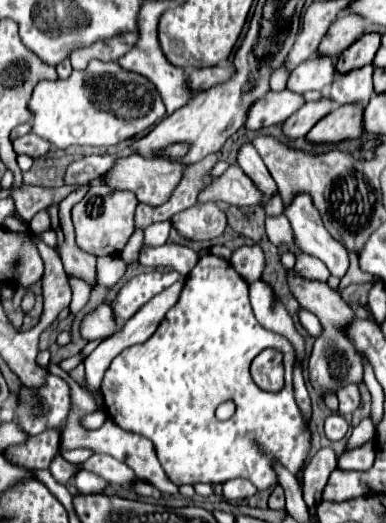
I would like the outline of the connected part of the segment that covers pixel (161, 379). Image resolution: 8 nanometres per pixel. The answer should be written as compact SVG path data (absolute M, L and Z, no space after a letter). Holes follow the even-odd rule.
M207 254L206 257L199 259L196 267L190 271L186 283L184 283L184 289L180 293L180 299L178 303L166 313L164 321L158 325L158 329L154 331L154 335L146 341L146 343L140 343L140 345L132 345L128 347L126 351L118 353L112 361L112 365L108 367L104 379L102 379L102 395L104 395L104 403L106 403L106 409L108 409L108 417L112 421L116 421L122 429L130 431L130 433L140 433L144 437L148 437L154 447L156 447L156 453L158 453L158 459L164 467L164 471L168 473L168 477L176 483L176 485L194 485L194 483L210 483L210 485L216 485L216 483L226 483L230 479L248 479L256 485L256 489L266 489L268 485L276 483L276 473L272 469L272 459L278 459L282 461L282 465L286 465L294 475L298 473L298 469L302 467L308 451L310 451L310 429L304 425L304 417L294 401L294 389L292 389L292 363L294 363L294 347L292 343L286 343L286 339L282 339L282 335L274 335L272 331L266 331L264 327L260 327L260 323L254 319L254 313L250 311L250 299L248 299L248 283L236 273L235 269L232 269L232 265L229 261L221 259L215 255ZM264 349L278 349L283 355L283 364L285 369L284 374L284 389L278 391L278 393L270 393L270 391L262 391L250 377L250 363L252 359L264 351ZM224 401L234 401L236 403L236 413L228 419L228 421L218 421L214 411L220 403Z

